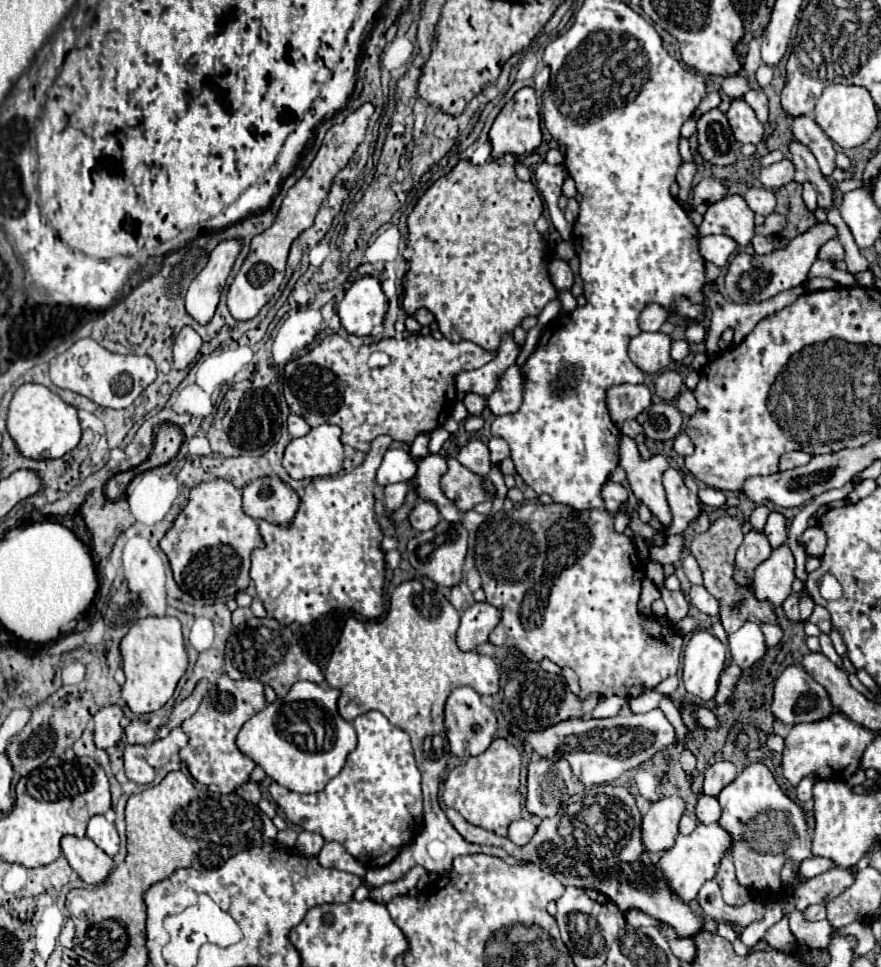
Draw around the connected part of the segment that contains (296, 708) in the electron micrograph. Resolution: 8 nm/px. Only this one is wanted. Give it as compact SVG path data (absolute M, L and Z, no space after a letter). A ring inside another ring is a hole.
M295 682L285 698L267 704L255 718L243 724L237 738L239 750L287 790L299 794L321 792L341 772L349 752L357 746L353 724L341 718L337 698L339 690L335 688L323 688L315 682Z

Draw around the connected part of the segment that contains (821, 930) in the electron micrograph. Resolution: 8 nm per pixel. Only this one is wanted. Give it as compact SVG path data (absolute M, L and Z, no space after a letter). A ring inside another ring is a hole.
M791 910L789 914L789 926L793 930L793 934L797 936L799 944L807 944L809 948L827 948L829 940L831 940L831 926L827 920L821 922L811 922L805 920L801 910Z

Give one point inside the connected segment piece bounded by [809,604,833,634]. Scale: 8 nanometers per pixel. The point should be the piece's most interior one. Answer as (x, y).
(820, 616)

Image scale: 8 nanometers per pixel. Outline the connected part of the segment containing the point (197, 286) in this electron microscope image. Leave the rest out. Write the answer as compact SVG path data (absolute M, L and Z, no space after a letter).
M237 238L219 242L217 248L209 254L207 266L191 282L185 298L185 308L199 324L207 324L213 318L221 290L227 282L227 276L231 274L241 246L243 244Z

